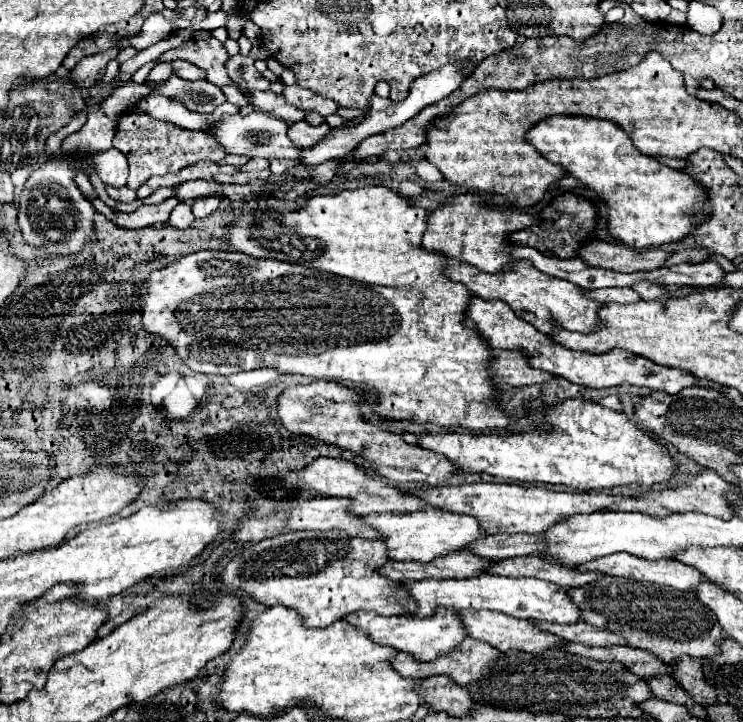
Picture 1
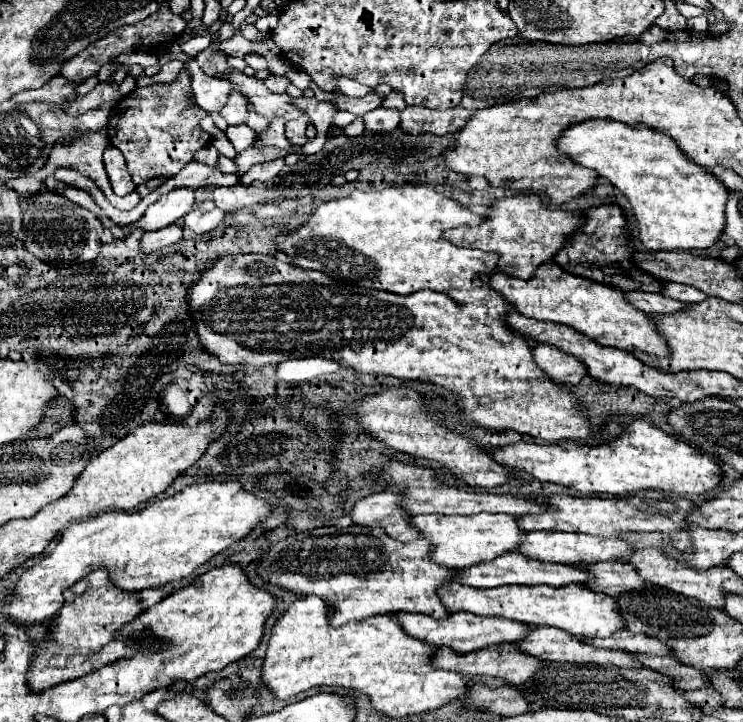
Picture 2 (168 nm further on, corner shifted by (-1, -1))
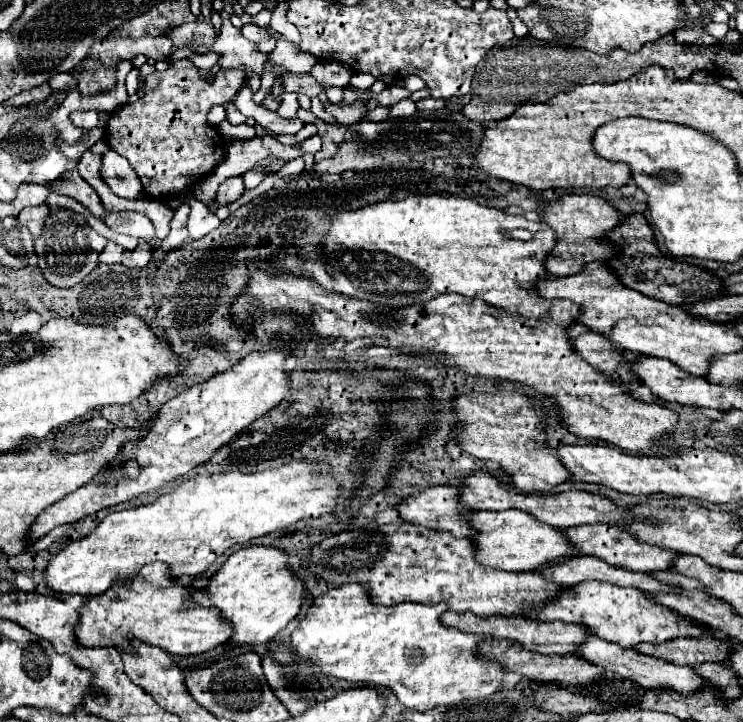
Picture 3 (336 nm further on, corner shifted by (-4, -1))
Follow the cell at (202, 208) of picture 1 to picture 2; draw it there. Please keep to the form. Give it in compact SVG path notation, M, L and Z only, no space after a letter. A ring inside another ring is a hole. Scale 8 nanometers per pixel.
M193 209L183 217L185 227L199 233L199 235L207 233L207 231L213 231L221 221L223 221L223 211L221 209L213 209L213 211L207 211L207 213L203 213L199 209Z

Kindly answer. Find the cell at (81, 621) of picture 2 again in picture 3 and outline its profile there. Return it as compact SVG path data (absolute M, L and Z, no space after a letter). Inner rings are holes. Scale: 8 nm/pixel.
M150 563L144 565L136 577L132 577L132 581L124 581L124 585L112 585L108 593L92 597L88 603L84 603L74 633L82 647L116 647L120 651L132 651L132 645L126 639L130 633L138 641L162 647L174 655L200 655L222 645L232 635L232 627L222 621L216 609L186 609L184 603L190 595L192 589L172 579L168 575L168 567Z

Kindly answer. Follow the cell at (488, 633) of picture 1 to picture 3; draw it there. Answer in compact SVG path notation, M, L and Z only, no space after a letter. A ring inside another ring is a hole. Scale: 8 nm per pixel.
M588 637L588 641L584 641L584 645L580 645L580 653L576 653L576 657L584 659L592 665L600 665L602 669L606 669L610 673L616 673L624 679L630 679L630 681L638 683L640 687L670 687L670 689L676 689L678 693L688 695L694 689L706 685L706 681L692 671L692 667L680 667L680 665L668 663L664 659L648 657L648 655L638 653L636 649L624 649L616 643L608 643L608 641L598 639L598 637Z

